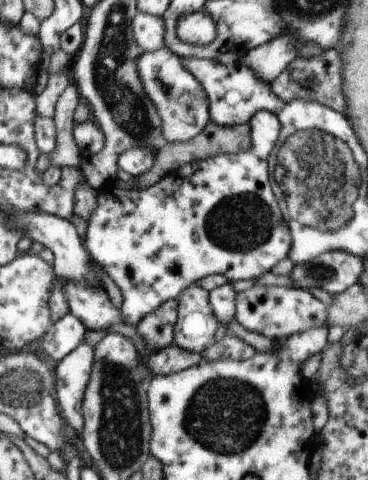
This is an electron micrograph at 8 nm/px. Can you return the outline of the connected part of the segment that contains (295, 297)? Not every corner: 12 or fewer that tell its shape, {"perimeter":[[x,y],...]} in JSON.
{"perimeter":[[305,290],[235,294],[243,328],[281,340],[325,326],[327,306]]}

